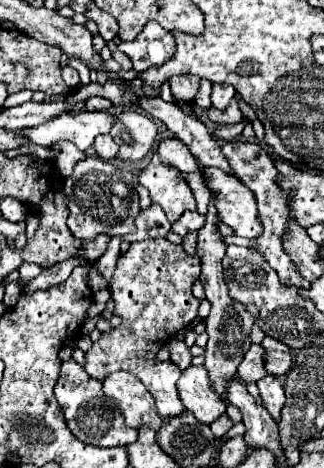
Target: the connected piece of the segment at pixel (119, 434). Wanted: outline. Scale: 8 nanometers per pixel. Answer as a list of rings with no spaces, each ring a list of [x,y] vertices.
[[[66,360],[62,364],[62,376],[58,378],[58,384],[54,388],[54,396],[56,396],[58,404],[60,404],[60,408],[64,410],[68,428],[72,430],[72,434],[80,442],[92,444],[92,446],[110,448],[110,446],[128,446],[134,440],[138,440],[138,430],[128,428],[124,424],[122,414],[118,412],[116,404],[112,404],[112,400],[108,396],[104,396],[102,382],[100,380],[94,380],[74,360]]]

